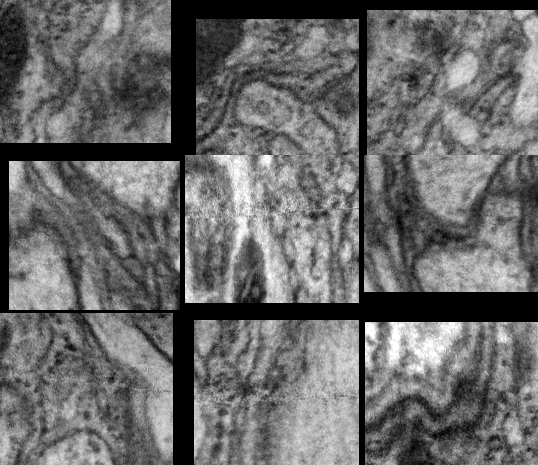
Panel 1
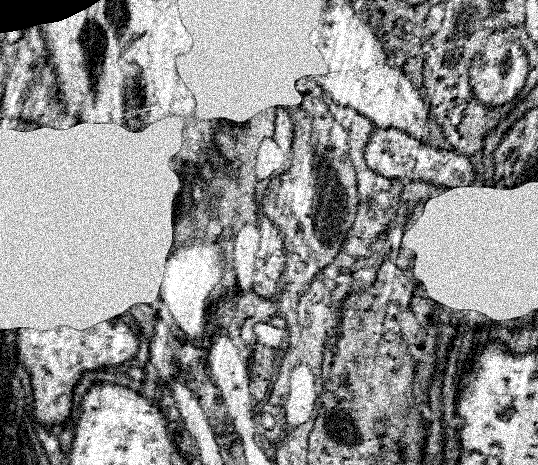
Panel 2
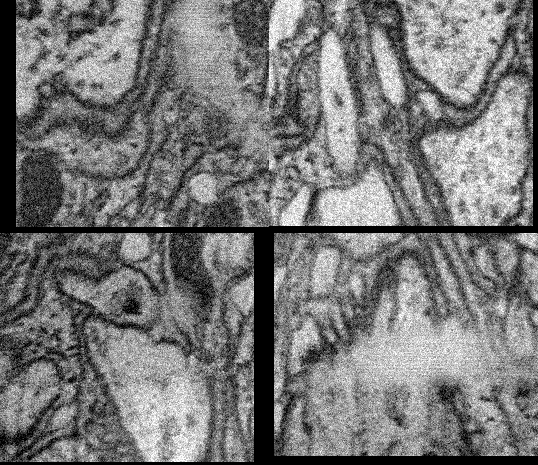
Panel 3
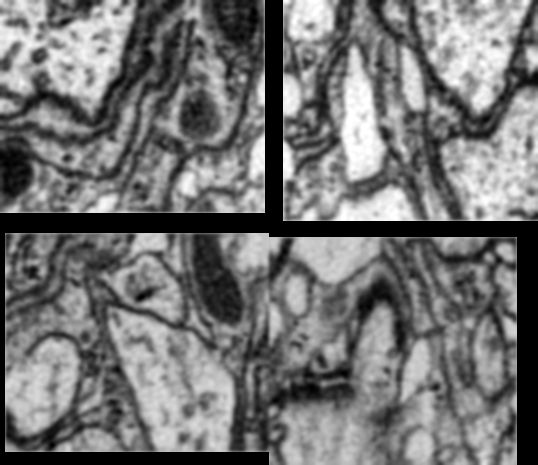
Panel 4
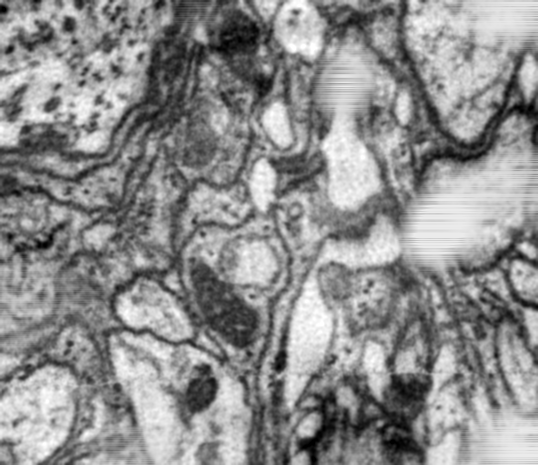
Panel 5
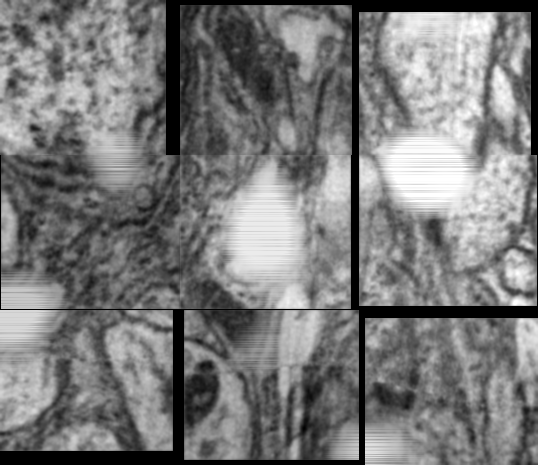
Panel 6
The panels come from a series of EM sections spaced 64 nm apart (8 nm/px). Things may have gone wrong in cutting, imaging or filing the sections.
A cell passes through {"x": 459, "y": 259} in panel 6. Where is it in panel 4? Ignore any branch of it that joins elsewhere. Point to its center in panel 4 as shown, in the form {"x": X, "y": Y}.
{"x": 496, "y": 177}

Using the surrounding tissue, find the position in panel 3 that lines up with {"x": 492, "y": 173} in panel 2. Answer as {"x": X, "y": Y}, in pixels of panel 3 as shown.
{"x": 23, "y": 264}

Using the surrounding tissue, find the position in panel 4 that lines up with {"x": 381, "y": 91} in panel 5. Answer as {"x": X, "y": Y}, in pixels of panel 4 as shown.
{"x": 390, "y": 80}

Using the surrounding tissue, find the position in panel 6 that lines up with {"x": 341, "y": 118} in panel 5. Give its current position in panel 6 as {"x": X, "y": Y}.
{"x": 336, "y": 119}

